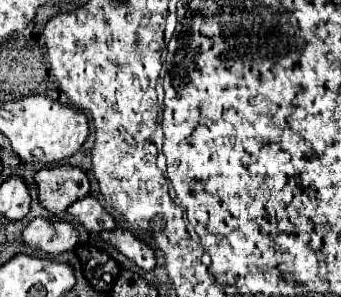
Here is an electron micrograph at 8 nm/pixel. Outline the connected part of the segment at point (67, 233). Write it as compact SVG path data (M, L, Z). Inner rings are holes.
M36 217L24 229L26 245L42 249L48 255L70 251L78 243L78 231L66 221L50 221Z

